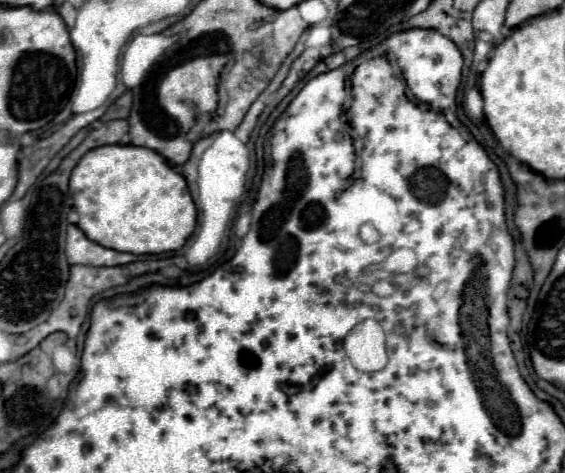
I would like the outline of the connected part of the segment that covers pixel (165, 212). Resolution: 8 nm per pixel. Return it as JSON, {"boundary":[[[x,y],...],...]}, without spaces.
{"boundary":[[[102,145],[102,147],[92,149],[72,169],[72,175],[70,175],[70,195],[72,195],[74,209],[80,215],[78,227],[86,233],[86,237],[90,237],[90,241],[98,241],[98,245],[106,245],[108,249],[114,249],[114,251],[124,251],[124,253],[134,253],[134,255],[158,255],[158,253],[164,253],[164,251],[176,251],[176,249],[180,249],[188,241],[188,237],[196,229],[196,207],[194,207],[192,197],[190,197],[186,179],[180,173],[176,173],[162,155],[158,155],[156,151],[146,149],[146,147],[134,147],[134,145]]]}

